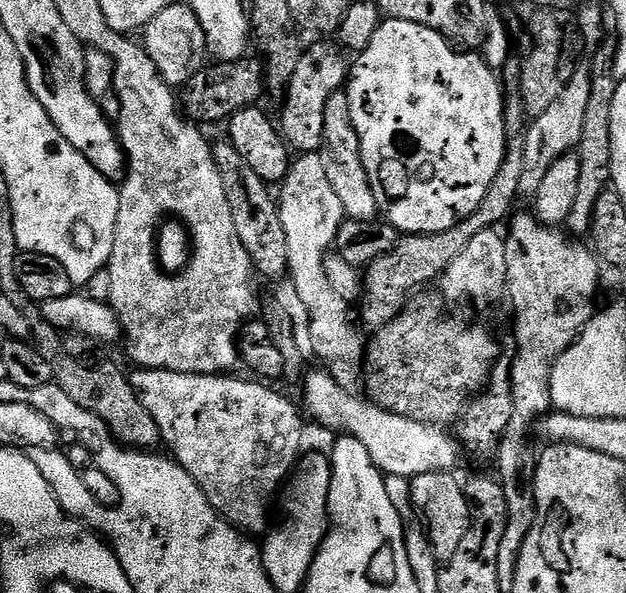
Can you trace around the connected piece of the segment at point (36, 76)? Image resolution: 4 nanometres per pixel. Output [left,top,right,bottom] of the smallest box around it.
[24,57,128,181]

